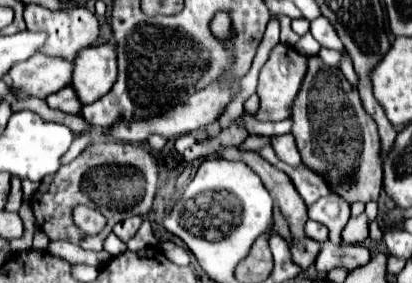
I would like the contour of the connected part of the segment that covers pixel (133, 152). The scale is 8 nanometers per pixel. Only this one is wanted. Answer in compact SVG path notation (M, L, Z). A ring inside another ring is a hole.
M113 141L113 143L93 143L93 145L89 145L77 159L63 165L55 175L47 175L47 179L41 181L39 191L31 199L31 209L35 213L37 227L41 231L45 231L51 241L63 239L63 241L71 241L71 243L75 243L75 245L79 245L83 249L101 251L103 241L111 233L115 223L119 223L121 219L133 217L133 215L145 215L151 209L155 191L157 191L157 181L159 181L159 165L161 165L159 157L155 157L147 147L143 147L139 143ZM77 205L87 205L91 209L97 209L107 219L105 229L101 233L97 233L97 235L87 235L79 227L75 227L75 223L71 219L71 211Z

